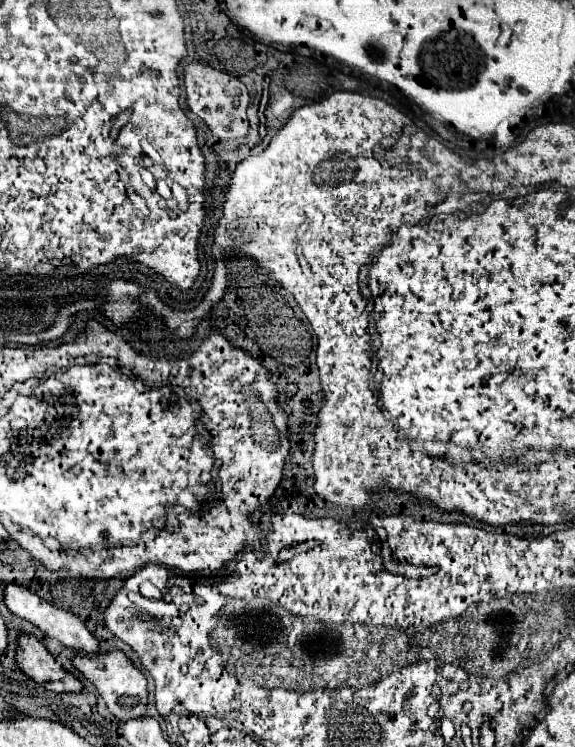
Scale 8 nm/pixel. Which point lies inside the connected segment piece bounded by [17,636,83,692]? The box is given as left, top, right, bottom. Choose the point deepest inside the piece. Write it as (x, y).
(34, 659)

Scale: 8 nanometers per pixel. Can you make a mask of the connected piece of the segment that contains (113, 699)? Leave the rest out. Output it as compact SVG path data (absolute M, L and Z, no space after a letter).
M113 650L107 654L95 654L95 656L77 656L73 658L73 666L83 672L85 678L89 678L97 692L107 702L113 716L127 722L133 718L141 718L147 708L147 676L133 666L133 662L121 652Z

